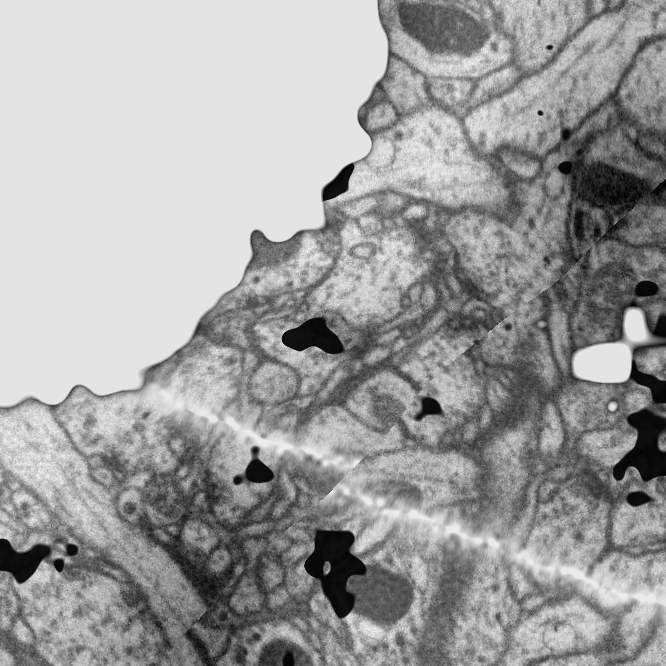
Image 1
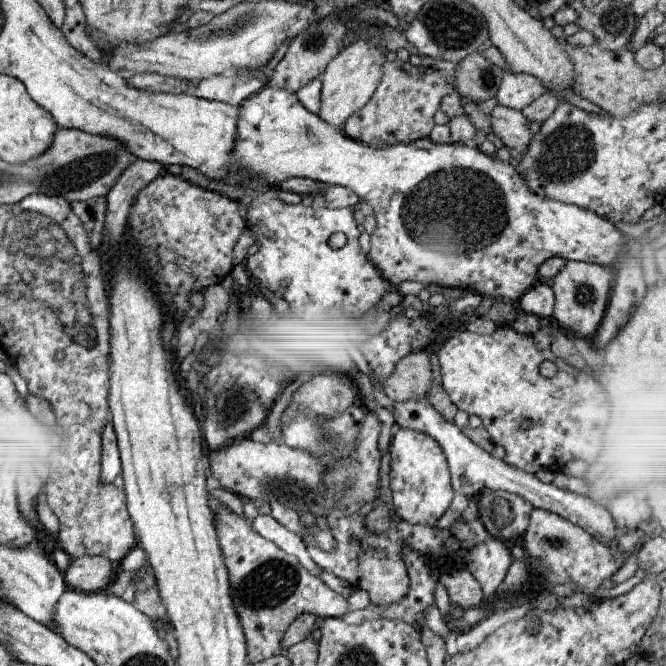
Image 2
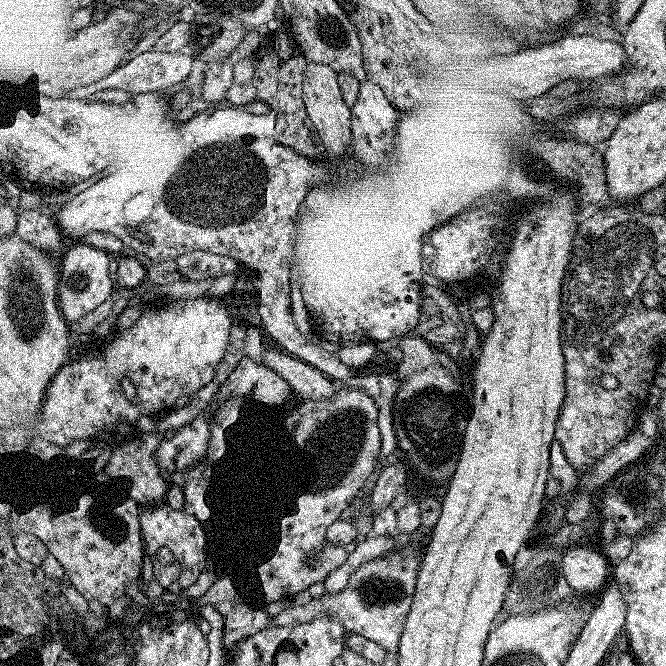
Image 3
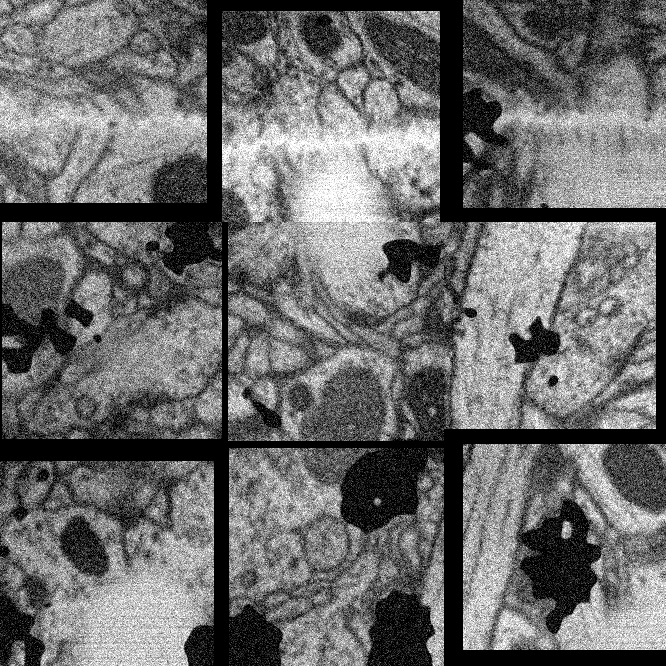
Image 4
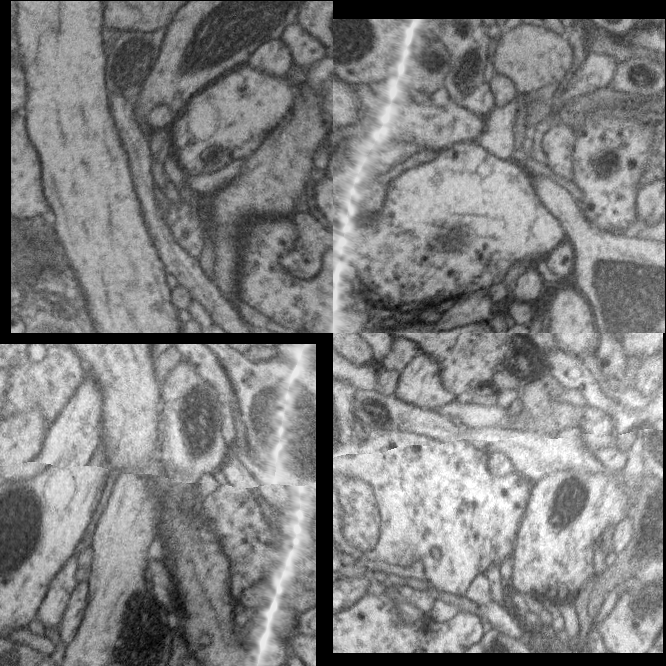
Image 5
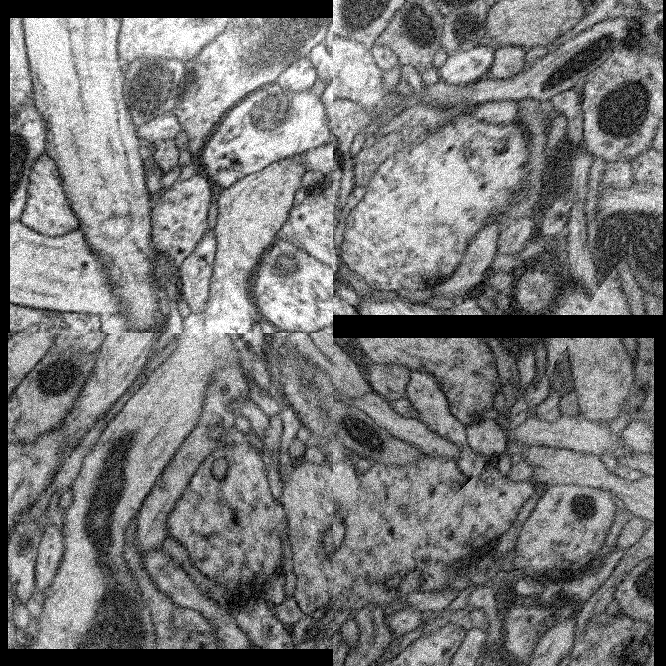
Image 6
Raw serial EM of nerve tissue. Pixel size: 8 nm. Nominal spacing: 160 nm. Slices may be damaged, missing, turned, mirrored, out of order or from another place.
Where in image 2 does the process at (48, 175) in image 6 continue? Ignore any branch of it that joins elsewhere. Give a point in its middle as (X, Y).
(15, 128)

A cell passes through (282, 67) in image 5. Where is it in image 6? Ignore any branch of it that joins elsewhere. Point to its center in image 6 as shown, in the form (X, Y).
(301, 75)

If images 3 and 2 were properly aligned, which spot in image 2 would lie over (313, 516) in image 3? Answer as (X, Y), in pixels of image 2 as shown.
(339, 504)

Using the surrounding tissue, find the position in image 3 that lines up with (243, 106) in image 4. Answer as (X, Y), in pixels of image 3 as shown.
(249, 67)

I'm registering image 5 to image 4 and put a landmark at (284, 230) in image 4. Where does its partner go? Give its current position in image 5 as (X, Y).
(369, 259)

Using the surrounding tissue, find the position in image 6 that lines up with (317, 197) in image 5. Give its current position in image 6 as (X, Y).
(311, 213)

